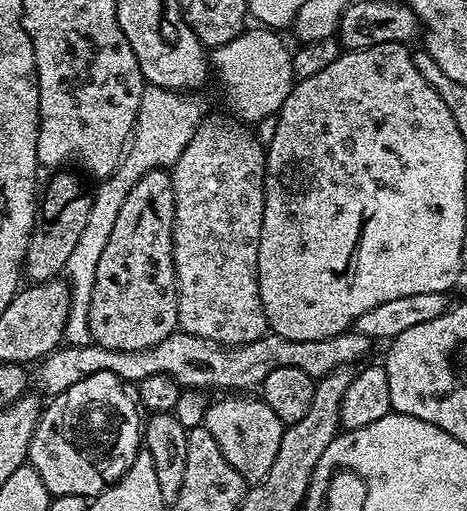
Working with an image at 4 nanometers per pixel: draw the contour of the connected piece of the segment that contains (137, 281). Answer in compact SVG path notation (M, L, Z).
M154 168L145 174L125 198L117 214L117 223L109 234L109 243L97 262L97 278L89 302L89 330L94 343L114 352L136 352L165 342L179 328L179 287L173 262L173 226L175 199L170 171Z

